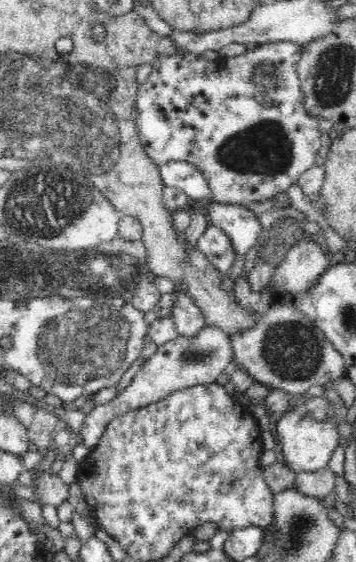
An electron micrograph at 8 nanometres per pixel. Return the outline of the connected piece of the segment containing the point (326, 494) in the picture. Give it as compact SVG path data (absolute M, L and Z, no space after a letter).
M328 467L310 472L296 472L294 488L305 495L329 499L335 493L335 475Z

